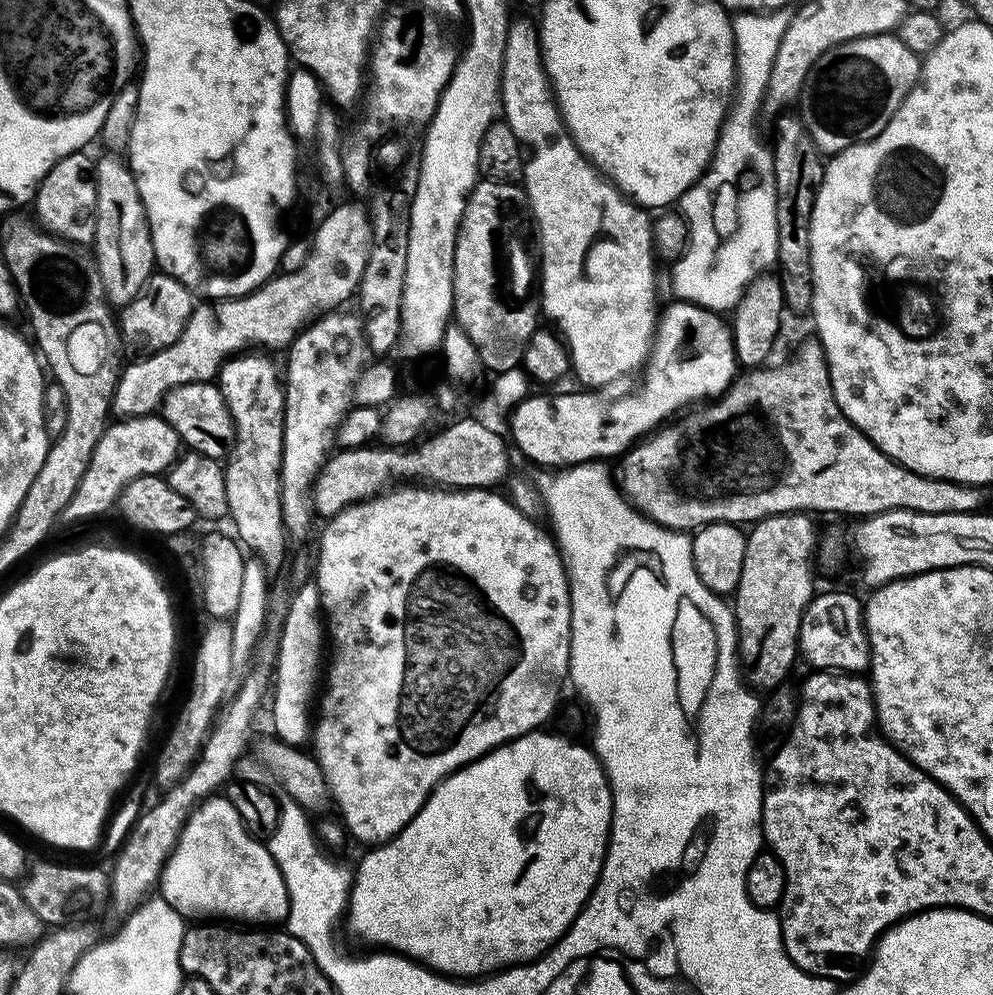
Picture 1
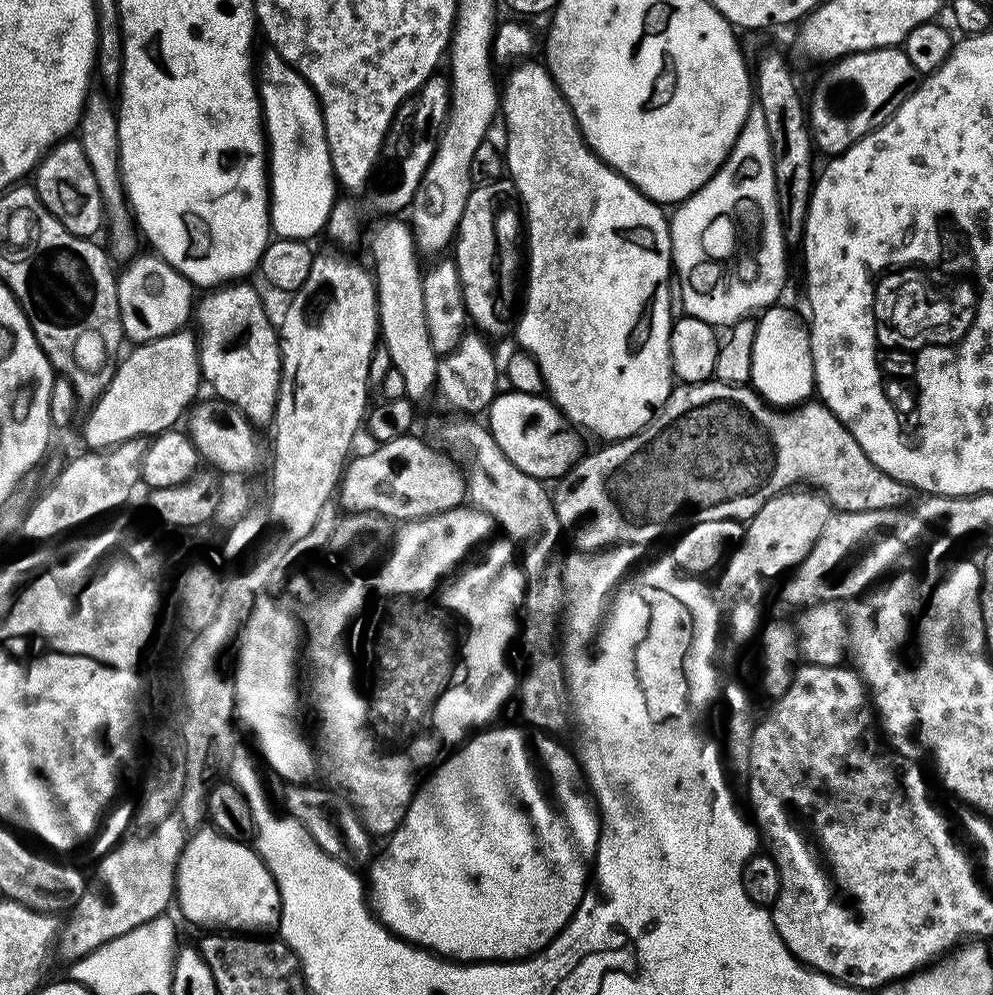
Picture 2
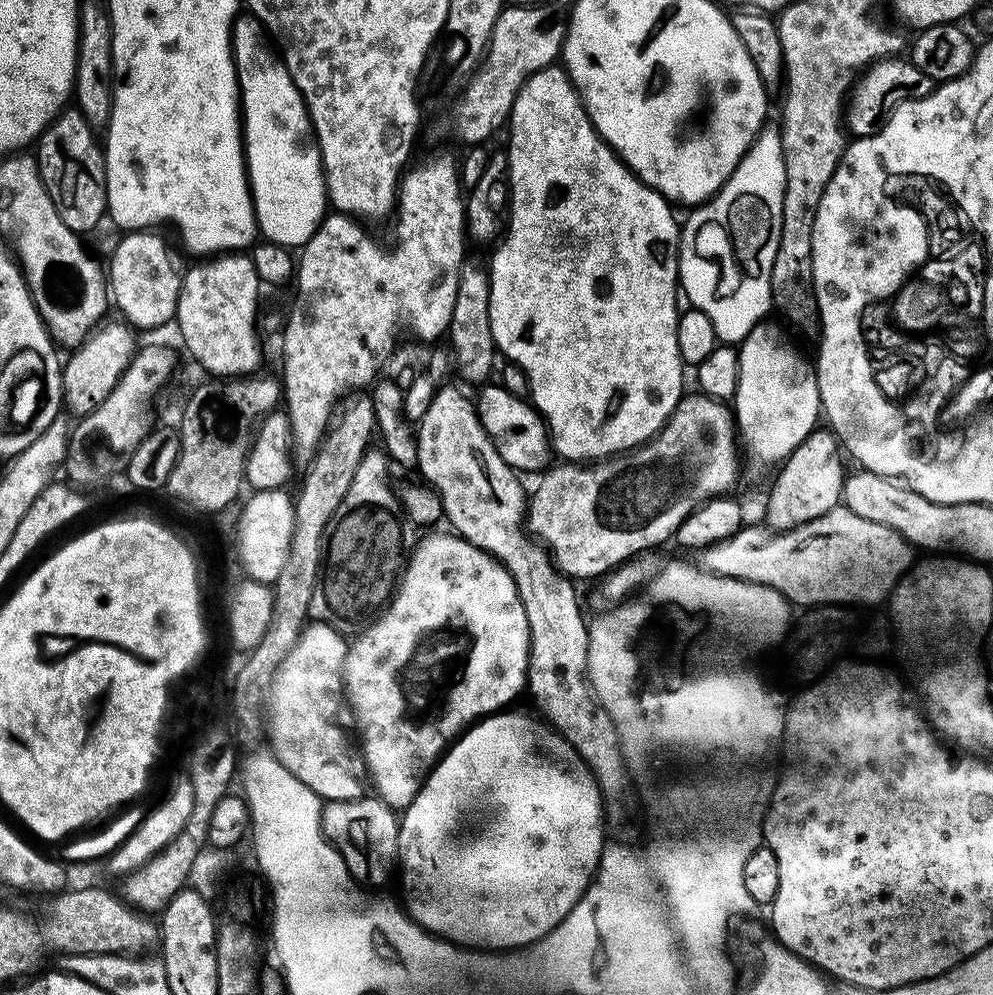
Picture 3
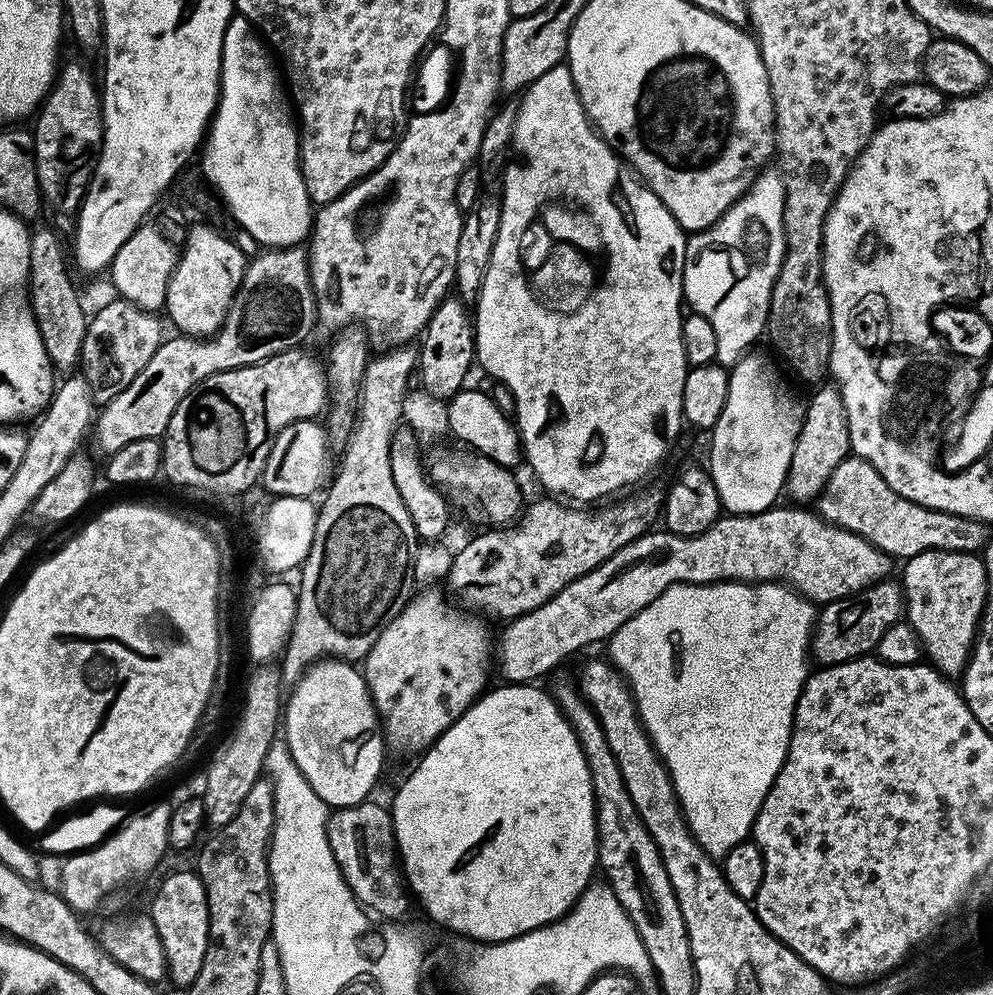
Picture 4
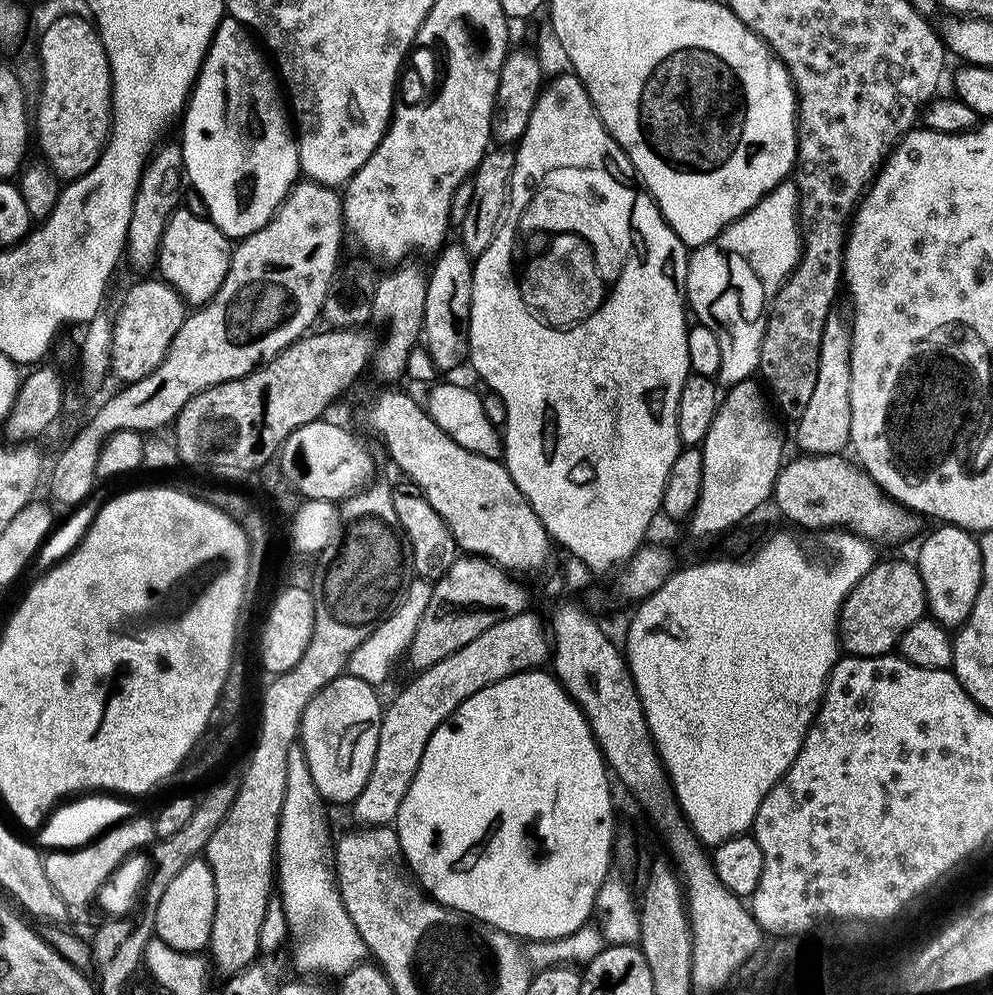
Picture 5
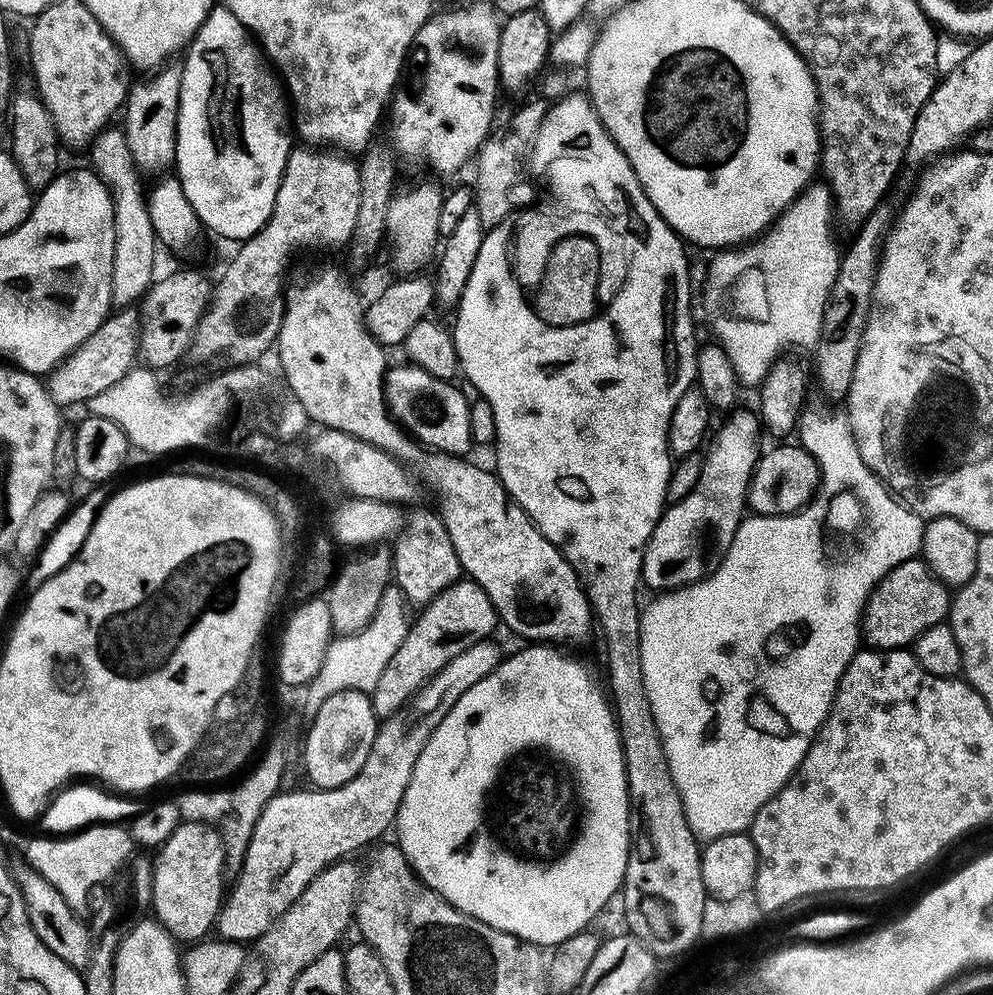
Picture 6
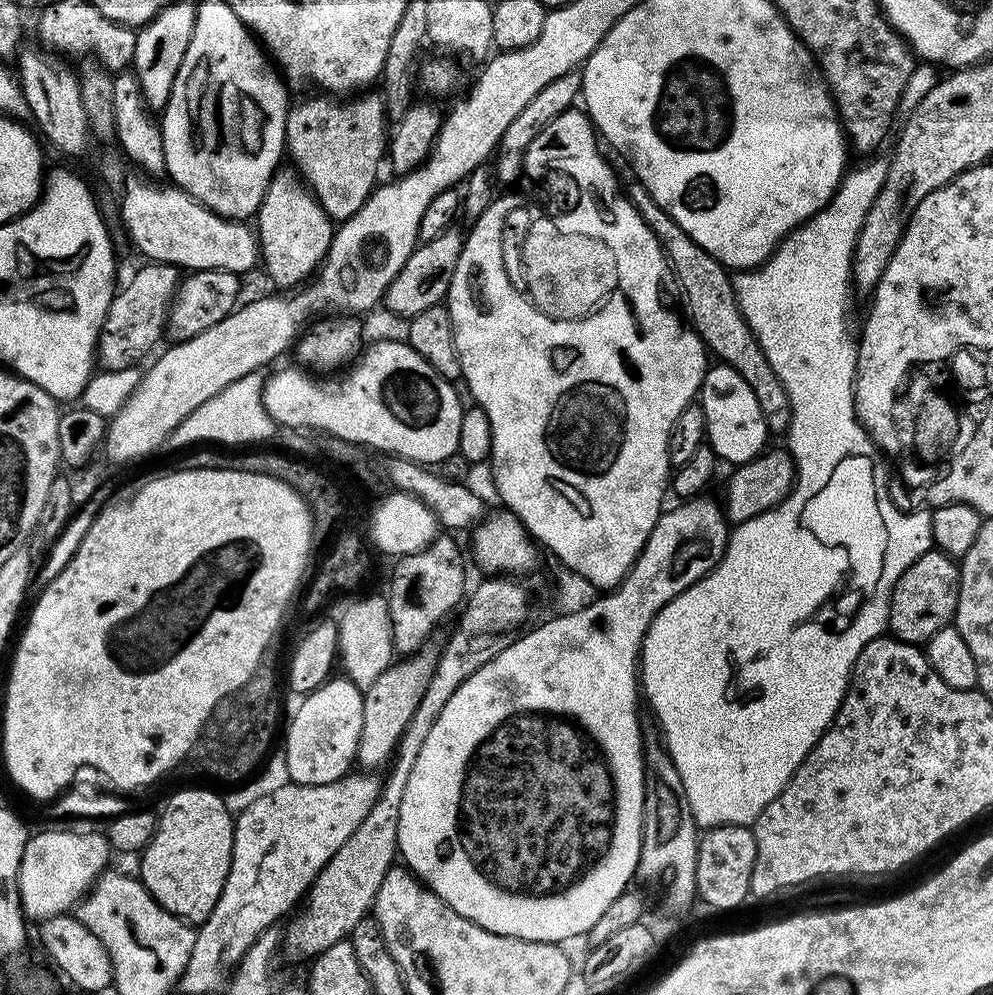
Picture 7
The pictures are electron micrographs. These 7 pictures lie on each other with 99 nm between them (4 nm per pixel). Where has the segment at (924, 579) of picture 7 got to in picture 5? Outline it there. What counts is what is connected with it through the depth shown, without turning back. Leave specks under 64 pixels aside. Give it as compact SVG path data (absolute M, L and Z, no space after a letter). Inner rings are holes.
M877 559L876 563L852 589L840 607L838 639L840 647L850 656L886 656L897 647L908 627L926 616L928 592L920 577L919 567L908 560Z

